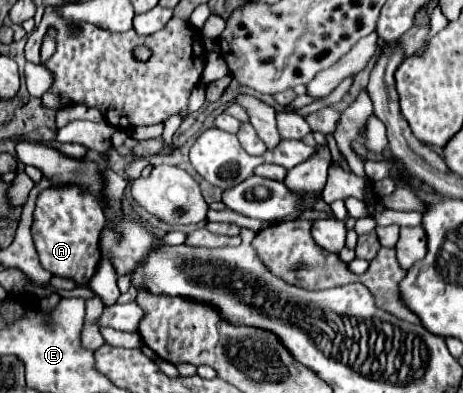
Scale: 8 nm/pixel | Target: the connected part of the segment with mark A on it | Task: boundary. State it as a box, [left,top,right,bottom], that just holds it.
[32,185,104,287]

